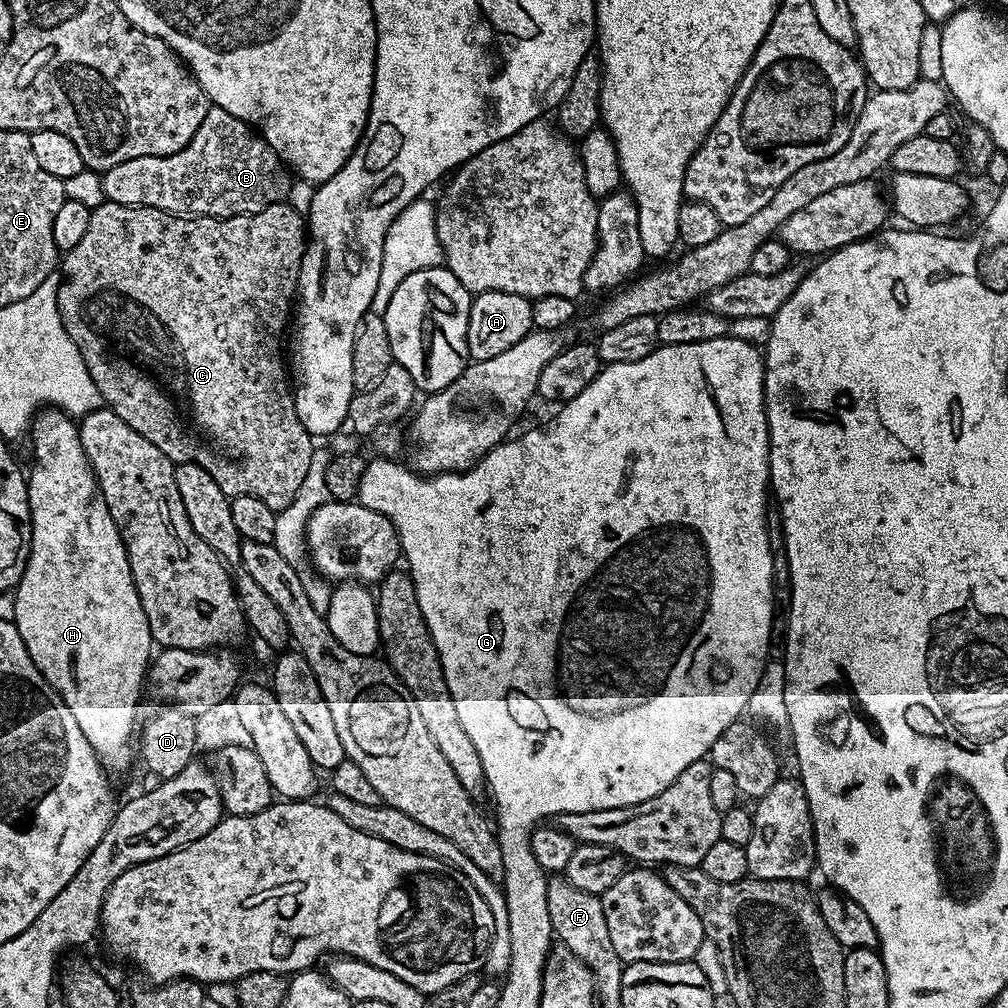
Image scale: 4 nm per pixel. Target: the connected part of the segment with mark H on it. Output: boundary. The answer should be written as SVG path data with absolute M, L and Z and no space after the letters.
M44 410L32 421L31 436L36 443L36 461L27 477L32 511L32 547L28 553L28 565L14 589L14 623L18 634L22 634L22 642L26 642L34 666L38 666L46 682L50 682L66 706L70 706L74 722L78 722L96 755L107 761L107 771L115 774L123 770L124 764L131 762L132 756L134 760L134 748L128 745L128 739L131 736L133 739L137 727L140 687L141 690L145 687L154 656L150 622L146 622L146 610L142 610L138 590L132 581L126 546L118 526L114 526L114 518L110 518L106 502L100 496L92 463L82 450L77 421L60 410Z

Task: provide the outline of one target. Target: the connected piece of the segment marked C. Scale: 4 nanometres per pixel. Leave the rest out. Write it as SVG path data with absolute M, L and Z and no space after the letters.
M105 202L92 209L90 226L82 242L74 250L63 253L59 265L60 285L57 304L62 324L75 346L85 359L90 378L98 386L100 399L112 412L133 428L142 438L154 442L162 454L173 465L197 464L222 486L229 498L234 496L253 496L262 498L266 506L276 513L290 506L294 496L305 481L309 469L314 437L302 426L296 409L290 372L286 367L286 352L280 349L280 339L284 336L284 327L290 324L294 312L294 301L300 286L300 267L306 247L306 220L301 213L295 212L287 202L271 204L247 216L189 216L175 212L163 212L157 208L135 208L129 204Z

